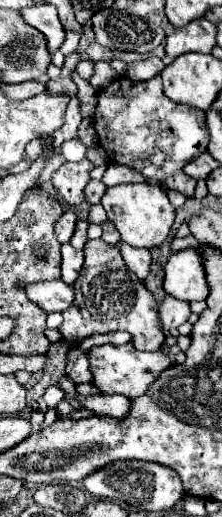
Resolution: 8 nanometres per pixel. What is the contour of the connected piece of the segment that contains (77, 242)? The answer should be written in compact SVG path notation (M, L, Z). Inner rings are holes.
M78 221L78 225L76 225L76 231L74 231L72 239L70 239L70 245L72 245L74 249L78 249L78 251L82 251L82 249L84 249L84 243L88 241L86 229L88 229L88 221Z

